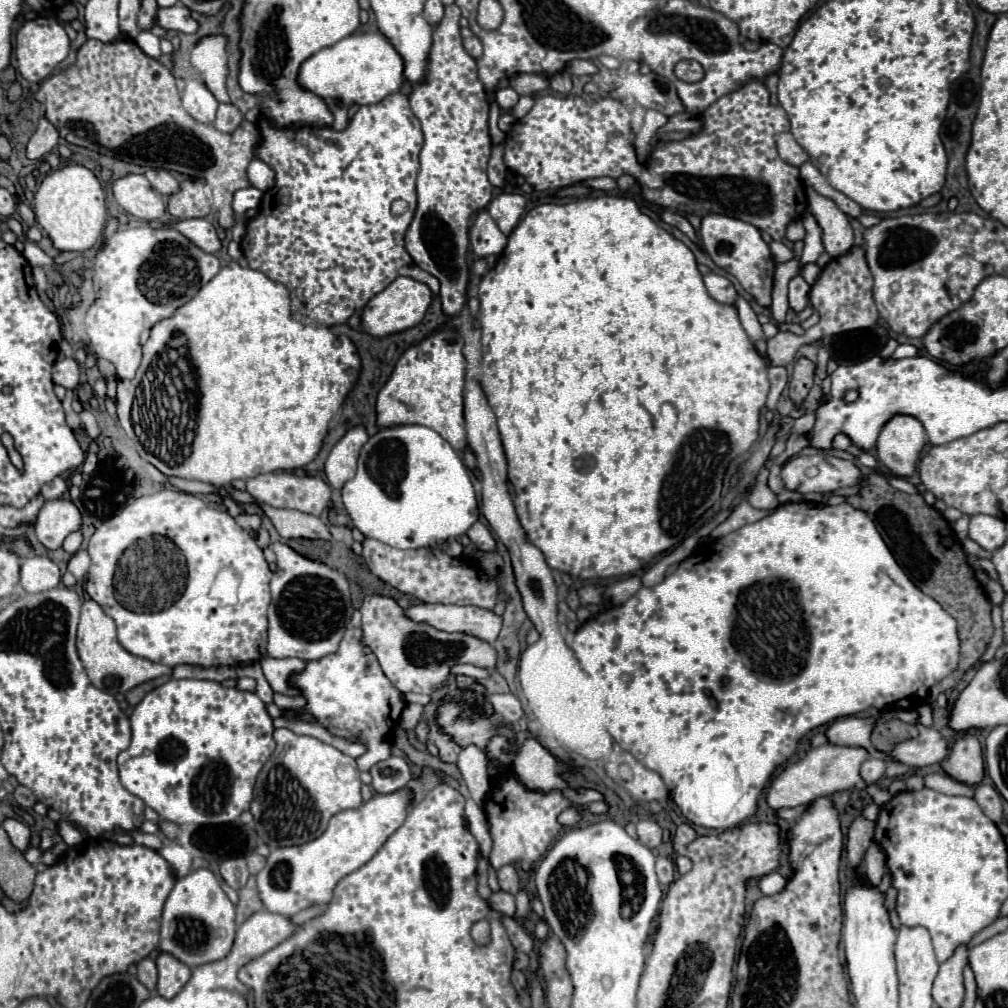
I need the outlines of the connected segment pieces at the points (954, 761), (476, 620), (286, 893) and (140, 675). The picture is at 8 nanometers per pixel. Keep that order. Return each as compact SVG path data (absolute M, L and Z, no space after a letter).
M966 734L960 738L952 748L948 758L942 762L944 772L968 786L976 786L984 778L984 758L982 758L982 748L980 742L972 736Z
M416 604L406 610L408 618L414 622L428 622L438 630L476 634L486 642L494 642L502 628L502 616L494 610L484 610L478 606L456 606L456 604Z
M400 788L390 794L376 792L360 808L334 814L326 832L312 842L276 850L270 850L265 844L263 852L257 850L254 854L264 856L266 862L258 874L250 874L256 878L256 890L264 902L264 910L292 916L308 906L326 906L332 900L338 880L364 866L382 848L388 836L402 826L410 806L412 792L408 788Z
M90 598L84 600L82 604L82 612L80 612L80 624L78 624L78 638L76 638L76 648L78 648L78 656L86 668L86 674L90 678L90 682L100 688L102 692L108 694L126 694L128 690L132 690L134 686L154 680L158 676L172 676L172 668L164 666L164 664L156 664L150 662L146 658L134 656L130 652L126 652L118 640L116 640L116 624L112 618L108 618L102 610L102 606L98 606L96 602L92 602Z

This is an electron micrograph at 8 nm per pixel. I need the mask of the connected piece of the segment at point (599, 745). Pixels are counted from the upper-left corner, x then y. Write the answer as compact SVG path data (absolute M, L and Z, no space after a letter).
M476 380L466 382L464 392L464 418L466 418L466 432L468 432L468 446L476 454L478 470L482 472L482 514L486 516L490 528L494 530L496 538L508 548L516 586L522 596L522 606L528 618L532 620L534 628L538 630L540 638L532 646L528 646L518 664L518 678L522 692L542 724L542 730L556 738L564 748L578 752L580 756L588 760L600 760L608 758L612 754L612 736L604 728L602 712L604 702L602 696L594 690L584 690L586 674L570 650L570 646L564 642L564 636L558 628L558 610L556 610L556 582L552 576L552 570L548 568L544 554L526 538L524 528L520 526L520 520L514 510L514 500L508 490L508 478L506 478L506 456L502 450L496 416L486 400L486 394L482 386Z

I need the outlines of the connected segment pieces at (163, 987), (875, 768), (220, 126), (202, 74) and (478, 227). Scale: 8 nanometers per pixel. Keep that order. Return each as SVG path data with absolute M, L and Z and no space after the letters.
M160 952L160 956L156 958L156 966L158 994L164 994L164 998L172 998L172 994L176 994L176 990L180 990L184 982L188 982L188 974L192 974L184 962L178 962L178 958L166 952Z
M868 758L862 768L860 768L860 774L864 778L864 782L868 784L874 784L878 782L882 776L884 776L884 770L886 770L886 764L882 760L876 760L876 758Z
M220 104L216 112L214 128L220 132L232 132L242 120L244 120L244 114L234 104Z
M212 34L200 38L190 52L190 64L196 76L208 86L218 102L230 102L226 92L226 78L230 72L226 46L228 38L224 34Z
M480 210L470 228L470 244L478 258L486 254L500 254L504 250L506 236L498 230L496 222L486 210Z

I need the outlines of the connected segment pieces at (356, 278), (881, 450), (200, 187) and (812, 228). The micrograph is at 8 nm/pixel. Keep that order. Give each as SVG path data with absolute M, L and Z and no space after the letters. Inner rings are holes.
M394 92L378 104L360 106L342 132L330 126L278 128L266 118L258 118L256 126L260 142L254 148L254 158L266 162L276 176L274 186L262 196L258 216L248 220L240 246L252 270L260 270L270 280L288 288L296 312L326 328L344 324L398 276L418 280L438 294L440 284L436 278L420 270L404 248L404 234L416 210L414 182L420 168L418 154L424 142L420 122L410 110L406 94ZM398 198L410 204L408 212L402 216L390 212L390 204Z
M912 416L892 418L880 432L876 454L894 476L910 478L916 472L916 462L926 444L922 424Z
M200 180L180 182L178 192L168 200L168 212L174 218L204 218L212 208L212 190Z
M804 212L802 216L804 228L806 228L806 238L804 238L804 252L800 256L802 264L808 262L816 262L822 254L824 254L824 244L822 244L822 228L818 226L816 218L812 216L812 212Z

